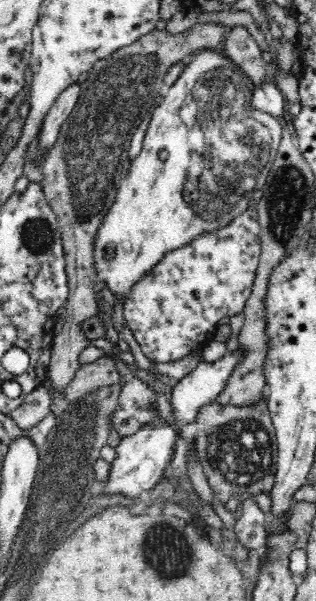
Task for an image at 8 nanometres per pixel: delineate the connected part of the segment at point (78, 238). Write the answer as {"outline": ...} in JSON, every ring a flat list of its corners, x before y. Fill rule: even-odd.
{"outline":[[196,23,178,35,154,28,131,45,100,58,88,71,89,77,80,83,79,99,62,123,57,143,40,163,39,168,44,175,41,181,43,189,47,201,58,215,62,230,70,286,69,297,64,305,64,326,61,333,54,337,46,373,51,396,50,411,56,417,68,409,69,400,64,389,80,365,79,353,90,345,79,323,97,315,95,291,99,281,94,256,95,238,113,206,122,179,129,171,131,161,127,151,131,135,152,107,161,101,161,87,169,68,182,62,192,50,199,50,201,46,220,47,225,39,223,35,223,23]]}

